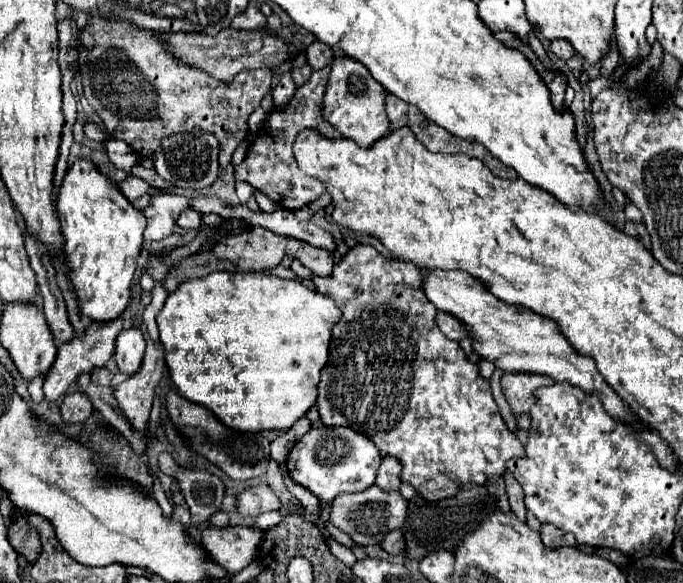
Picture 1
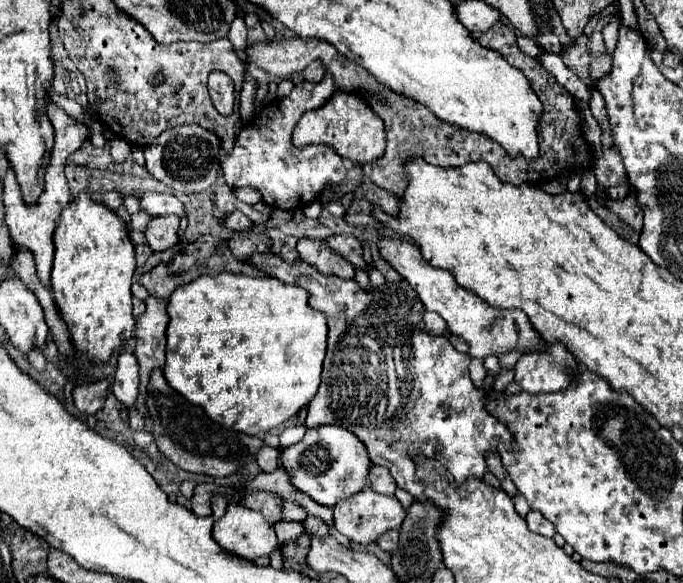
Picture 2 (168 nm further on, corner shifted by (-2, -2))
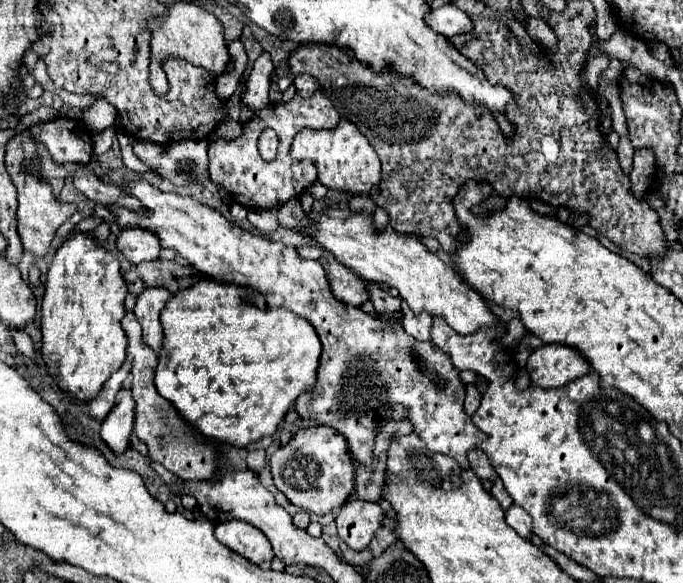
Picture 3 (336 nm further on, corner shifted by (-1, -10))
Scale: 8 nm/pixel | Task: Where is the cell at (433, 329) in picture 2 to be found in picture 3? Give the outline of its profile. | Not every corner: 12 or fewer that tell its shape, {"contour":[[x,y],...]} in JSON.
{"contour":[[402,307],[402,327],[418,341],[430,341],[432,315]]}

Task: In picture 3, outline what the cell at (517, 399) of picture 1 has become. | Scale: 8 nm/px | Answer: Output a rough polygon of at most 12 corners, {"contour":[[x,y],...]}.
{"contour":[[548,343],[532,351],[526,369],[544,389],[564,387],[590,371],[572,347]]}

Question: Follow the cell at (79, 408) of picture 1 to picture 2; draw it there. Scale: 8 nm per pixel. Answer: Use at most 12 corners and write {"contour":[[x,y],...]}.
{"contour":[[107,381],[77,385],[73,401],[81,415],[105,403]]}

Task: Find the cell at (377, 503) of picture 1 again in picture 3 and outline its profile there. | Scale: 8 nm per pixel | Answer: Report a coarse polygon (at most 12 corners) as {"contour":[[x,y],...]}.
{"contour":[[348,499],[338,535],[350,549],[366,549],[380,527],[382,507]]}

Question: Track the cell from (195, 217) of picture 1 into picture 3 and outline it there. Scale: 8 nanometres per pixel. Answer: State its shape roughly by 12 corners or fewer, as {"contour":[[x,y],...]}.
{"contour":[[124,229],[116,247],[130,263],[154,261],[158,237],[142,229]]}

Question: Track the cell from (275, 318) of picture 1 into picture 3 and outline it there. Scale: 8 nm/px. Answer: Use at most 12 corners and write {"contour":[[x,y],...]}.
{"contour":[[210,279],[172,295],[154,377],[245,448],[314,387],[306,319]]}

